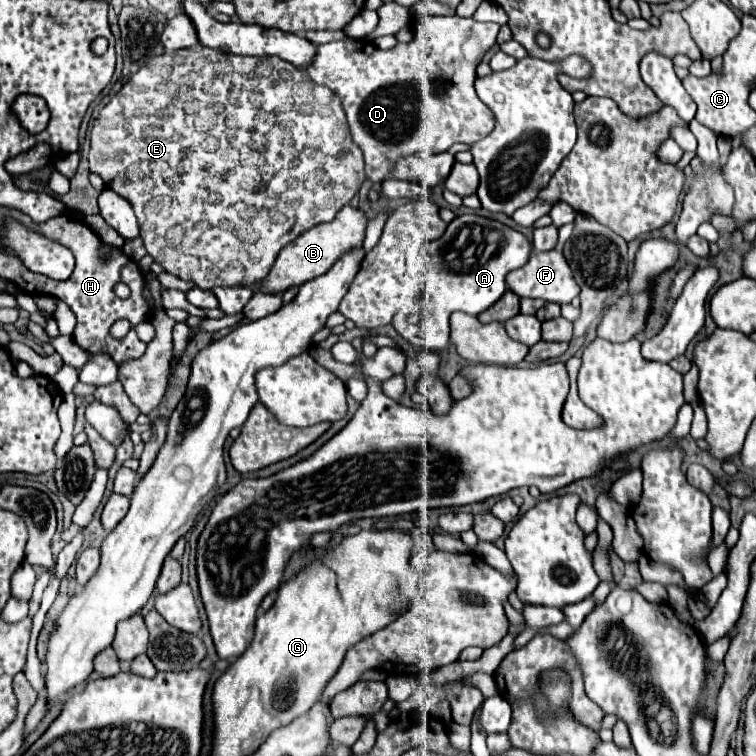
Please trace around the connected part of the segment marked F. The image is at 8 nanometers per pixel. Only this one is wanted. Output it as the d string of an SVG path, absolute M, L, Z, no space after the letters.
M546 251L546 253L532 253L528 263L520 269L514 269L508 277L506 277L508 287L518 295L518 297L538 297L544 301L552 301L552 303L570 303L574 297L578 297L580 287L574 281L572 269L568 267L566 259L562 253L558 251Z

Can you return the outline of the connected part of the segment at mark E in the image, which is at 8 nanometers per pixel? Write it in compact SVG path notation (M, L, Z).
M202 47L196 49L178 49L174 53L164 53L152 57L138 73L134 73L122 89L110 99L108 105L102 107L100 115L92 127L92 145L90 145L90 171L98 173L106 187L114 189L118 195L126 197L134 207L134 213L140 223L140 237L144 241L146 251L160 263L168 273L192 281L200 289L214 287L238 287L246 285L250 289L258 287L274 267L274 261L284 245L294 241L298 235L308 231L318 223L332 221L338 209L350 203L350 199L358 193L364 183L364 159L362 151L354 145L344 109L340 109L340 99L326 87L316 85L304 71L298 71L288 61L278 57L240 57L232 53L224 53L218 49Z

